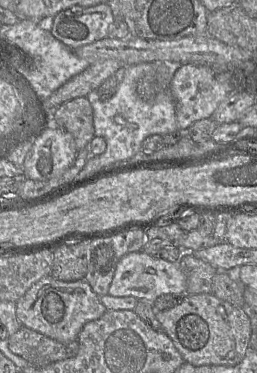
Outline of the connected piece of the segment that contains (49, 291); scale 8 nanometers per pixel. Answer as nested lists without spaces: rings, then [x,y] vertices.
[[[48,275],[36,282],[16,302],[17,318],[22,326],[39,332],[62,344],[77,340],[83,326],[99,319],[107,311],[100,297],[86,280],[64,282]]]

